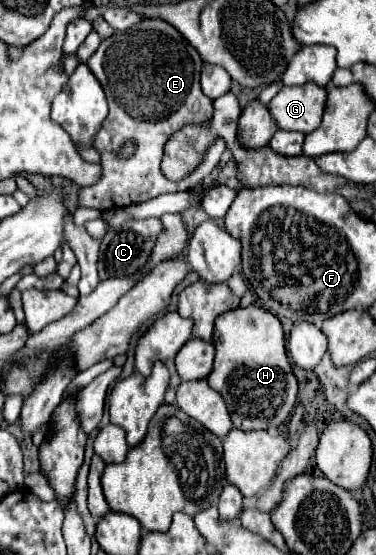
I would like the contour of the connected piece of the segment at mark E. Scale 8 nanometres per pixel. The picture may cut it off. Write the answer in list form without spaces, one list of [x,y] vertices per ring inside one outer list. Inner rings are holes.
[[[144,18],[130,30],[114,32],[110,38],[102,40],[100,48],[86,64],[106,92],[110,114],[102,130],[94,136],[94,148],[102,156],[102,178],[96,186],[80,188],[80,206],[104,212],[114,206],[144,202],[166,192],[192,190],[218,166],[226,150],[224,138],[218,138],[218,142],[210,146],[206,160],[186,182],[170,182],[160,172],[166,140],[184,124],[210,120],[214,110],[212,100],[200,92],[202,58],[172,24],[162,18]],[[126,140],[134,140],[138,150],[132,158],[118,160],[116,150]]]

